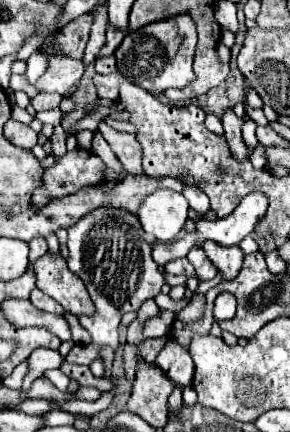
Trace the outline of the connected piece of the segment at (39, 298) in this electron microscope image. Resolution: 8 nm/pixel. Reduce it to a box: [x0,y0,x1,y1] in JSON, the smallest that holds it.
[30,289,64,317]

